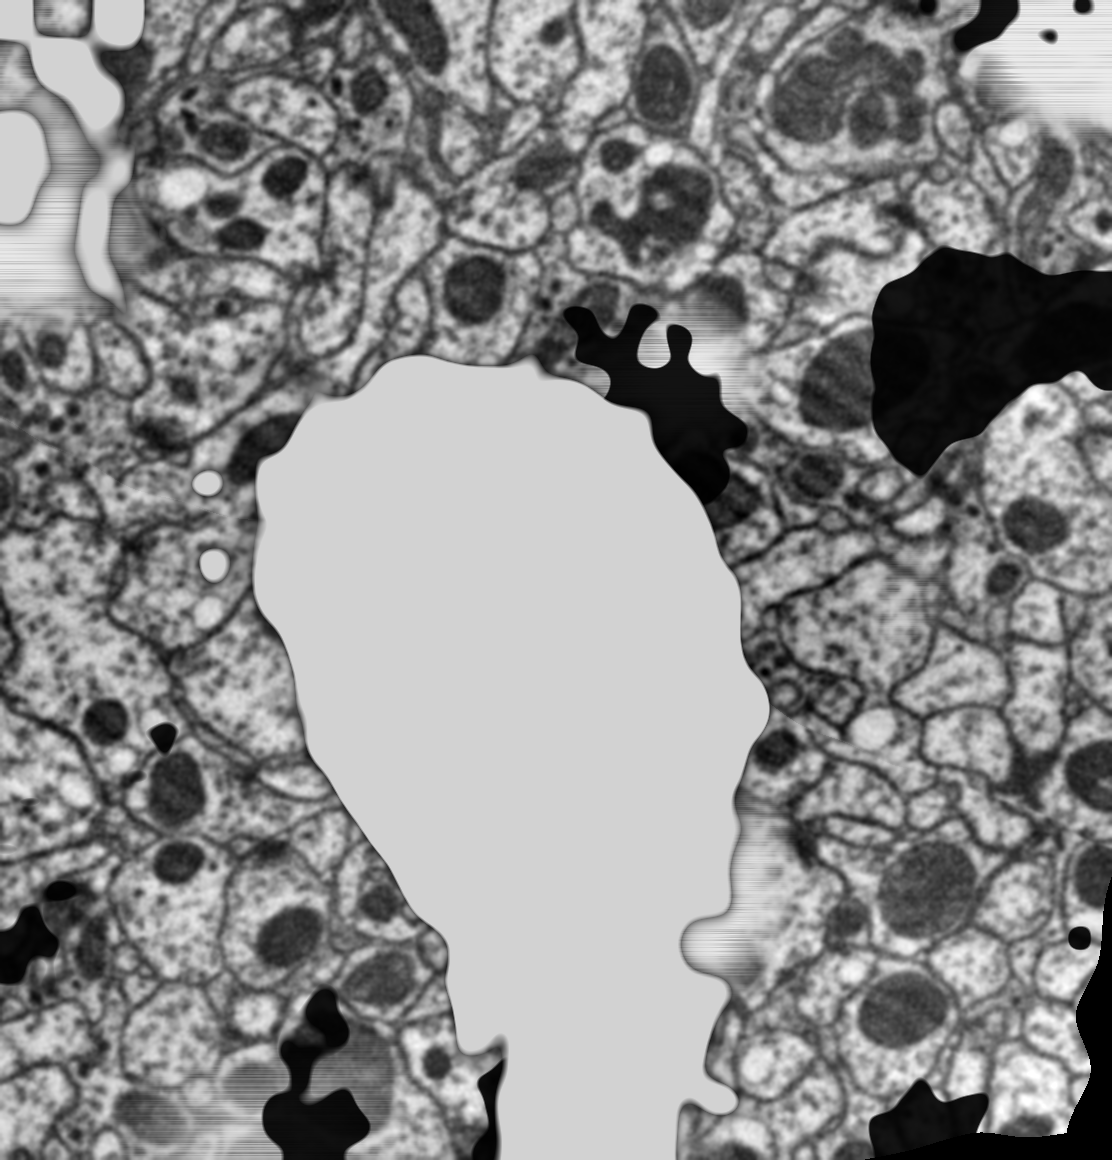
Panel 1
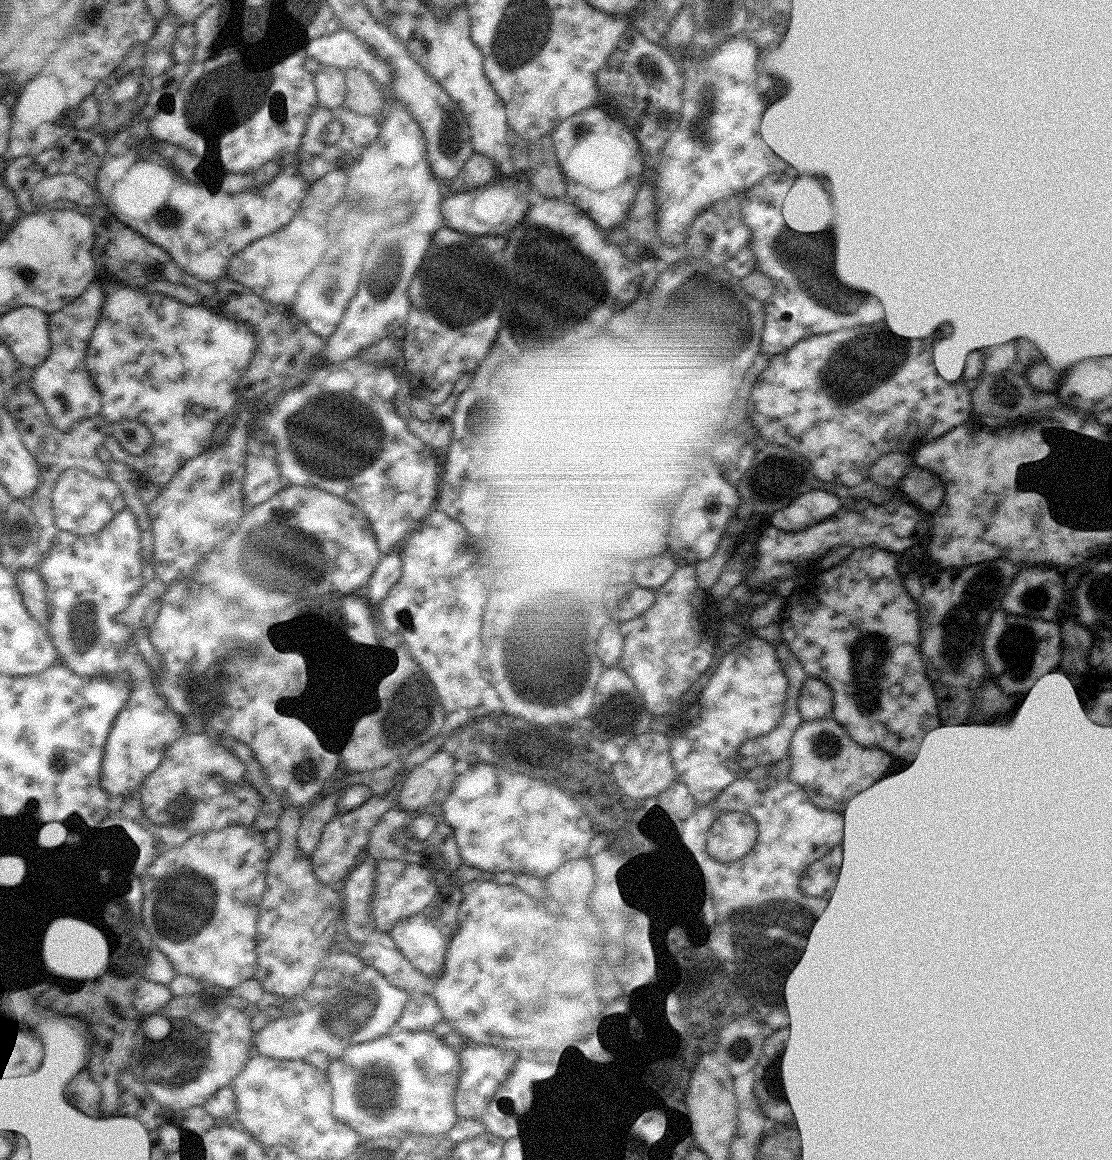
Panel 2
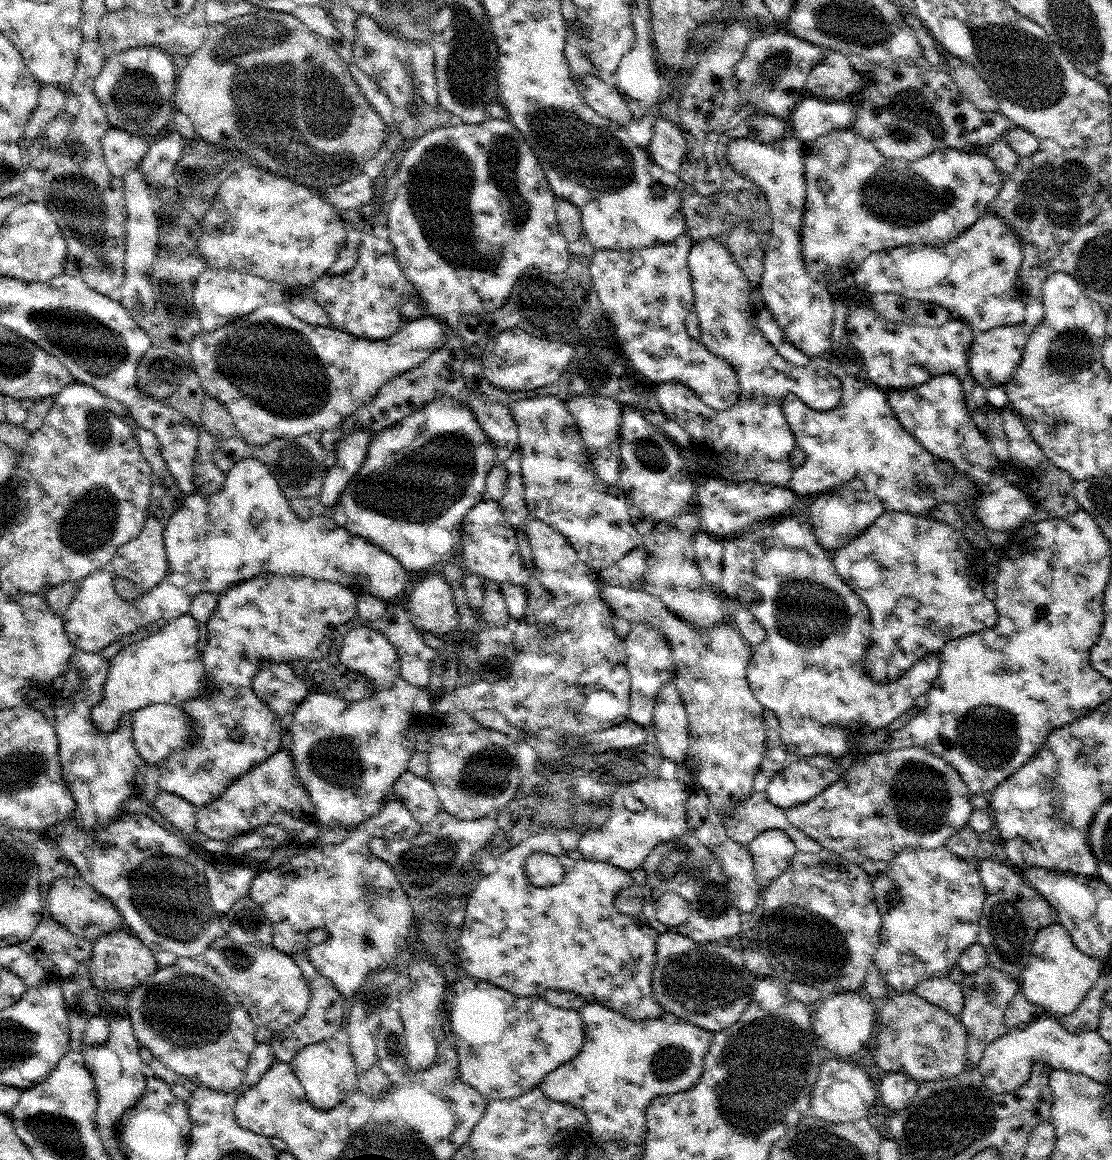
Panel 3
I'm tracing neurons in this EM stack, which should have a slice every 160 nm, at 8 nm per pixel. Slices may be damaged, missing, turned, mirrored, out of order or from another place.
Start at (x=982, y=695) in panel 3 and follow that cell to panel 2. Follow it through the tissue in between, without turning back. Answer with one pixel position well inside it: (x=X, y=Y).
(x=88, y=579)

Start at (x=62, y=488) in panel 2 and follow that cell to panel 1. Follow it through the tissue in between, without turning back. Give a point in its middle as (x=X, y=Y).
(x=72, y=500)

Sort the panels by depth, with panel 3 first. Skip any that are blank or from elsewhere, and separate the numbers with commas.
3, 1, 2

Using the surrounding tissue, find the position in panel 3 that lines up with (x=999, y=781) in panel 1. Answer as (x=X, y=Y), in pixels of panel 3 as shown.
(x=129, y=775)

